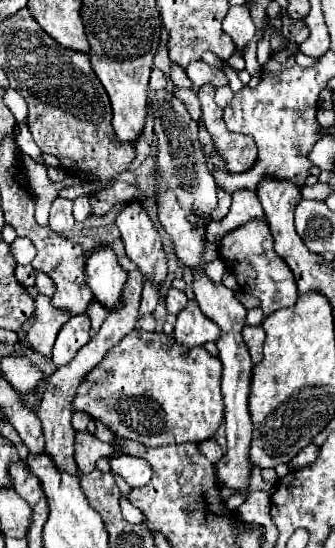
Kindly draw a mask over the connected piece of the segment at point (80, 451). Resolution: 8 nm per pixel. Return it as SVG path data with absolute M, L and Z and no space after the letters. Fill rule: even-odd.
M87 431L75 433L75 461L81 473L89 473L95 469L95 461L101 457L111 457L113 445L99 441L95 435Z

